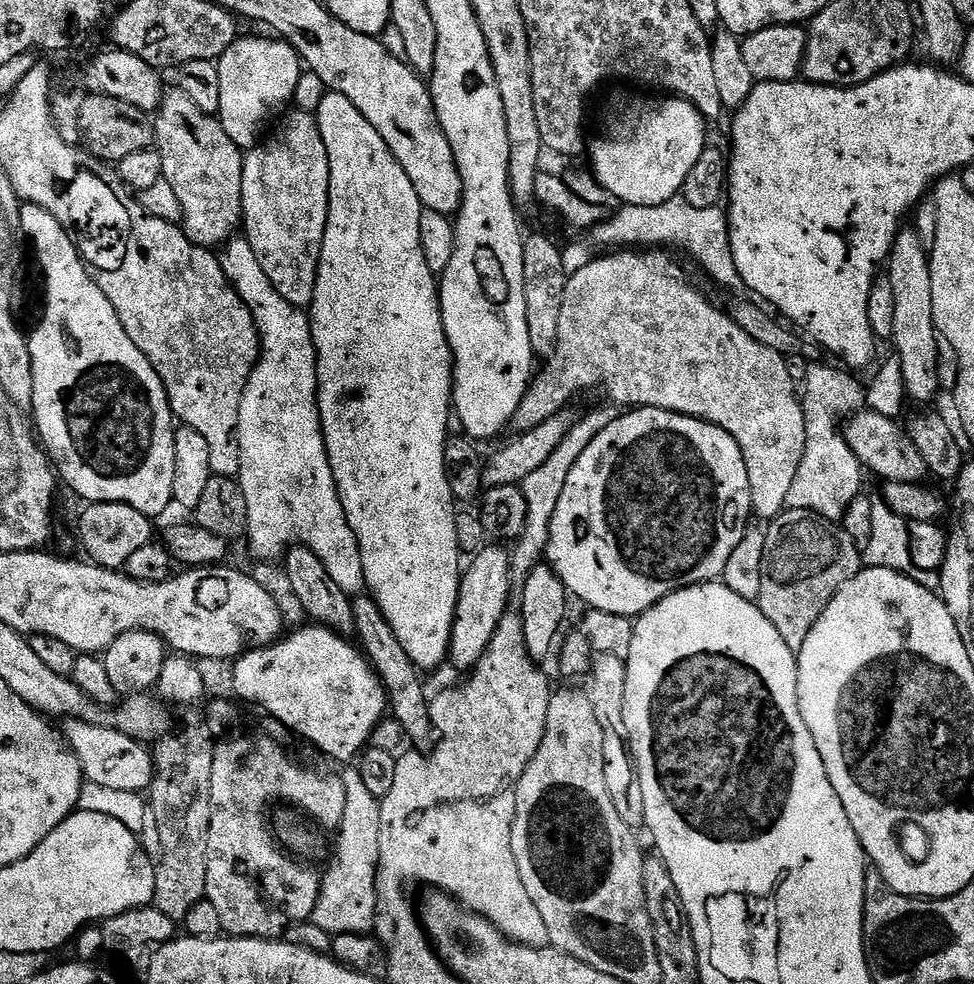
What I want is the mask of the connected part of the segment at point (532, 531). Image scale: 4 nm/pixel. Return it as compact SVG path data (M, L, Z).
M608 406L605 412L592 412L589 416L581 415L554 454L522 483L528 513L526 530L522 530L518 543L513 547L517 548L511 549L510 552L513 585L523 585L524 577L531 574L533 568L541 563L542 557L547 553L550 522L554 518L554 510L558 510L558 498L562 498L566 478L570 478L570 470L574 470L574 462L578 462L578 458L582 458L582 450L586 450L586 446L590 446L590 442L594 442L594 438L598 438L598 434L606 430L606 426L610 426L610 422L614 422L621 415L621 409L616 406Z

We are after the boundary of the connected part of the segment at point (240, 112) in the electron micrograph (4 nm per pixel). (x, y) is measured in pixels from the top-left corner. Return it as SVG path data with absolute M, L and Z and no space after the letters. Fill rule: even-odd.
M241 35L221 54L218 61L220 66L218 78L222 82L222 102L218 119L222 130L226 130L226 134L230 134L230 142L234 142L241 150L256 147L265 129L293 103L296 94L298 78L302 71L300 56L284 40L271 39L267 40L264 36Z

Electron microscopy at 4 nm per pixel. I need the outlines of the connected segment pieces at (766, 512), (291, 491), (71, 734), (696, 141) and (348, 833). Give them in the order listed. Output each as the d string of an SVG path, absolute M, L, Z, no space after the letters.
M616 250L611 254L604 254L601 258L593 258L593 260L586 266L582 266L582 270L571 273L568 277L568 285L566 286L566 298L562 298L562 318L558 322L558 346L554 350L554 354L546 361L543 365L544 369L539 369L538 375L533 379L532 383L528 386L528 392L522 398L522 402L518 406L518 410L514 410L510 421L510 427L513 428L513 433L521 434L523 432L528 432L534 430L536 426L541 426L547 419L552 418L554 415L558 414L560 411L567 409L569 405L572 404L571 400L575 398L579 392L596 392L601 388L602 391L608 392L608 396L613 405L616 406L627 406L629 409L633 408L661 408L667 412L677 412L683 416L693 416L699 420L705 420L711 424L717 424L722 430L726 430L726 434L730 434L730 438L734 438L734 442L738 442L738 446L742 450L744 455L744 461L748 464L748 477L750 478L750 498L752 499L752 510L757 517L761 516L764 522L770 522L775 516L780 515L781 512L788 508L788 503L786 502L786 494L790 494L790 486L794 482L795 476L798 475L798 466L802 466L802 454L806 454L806 422L804 421L804 405L802 403L801 397L798 395L798 384L791 380L789 377L789 371L786 370L785 357L780 356L774 350L770 350L770 346L762 346L762 342L754 342L754 338L750 338L750 334L746 334L746 330L742 330L742 326L738 326L738 322L734 322L731 315L727 311L724 312L716 304L711 304L690 281L684 277L684 272L667 256L669 253L664 250L648 250L645 256L639 256L639 251L636 250Z
M233 238L229 240L227 244L223 245L219 258L226 278L234 286L234 290L240 295L242 302L246 302L246 306L254 318L256 329L260 335L260 360L256 363L256 369L252 371L250 378L246 382L246 390L242 394L242 406L238 410L238 426L236 427L236 441L240 447L240 475L238 483L242 494L246 494L246 514L248 515L246 541L248 540L253 554L260 560L276 560L279 556L281 559L288 549L293 546L307 546L311 548L313 552L318 554L322 566L326 566L326 574L330 574L330 578L334 578L334 582L338 582L338 586L342 586L344 592L355 598L365 591L362 554L358 546L358 538L354 538L354 530L350 530L350 522L346 522L346 514L342 510L342 502L336 489L334 474L330 470L328 451L324 445L324 431L320 425L320 411L316 401L316 347L312 341L312 321L309 313L303 308L296 308L290 302L286 302L286 298L282 298L282 294L278 294L278 290L274 290L270 278L266 278L262 265L258 263L258 258L254 258L254 250L249 246L247 239Z
M68 720L62 735L84 771L87 783L113 790L147 793L156 777L156 761L147 743L130 738L113 728L88 724L84 720Z
M675 94L665 95L664 100L643 100L640 96L628 96L620 100L612 108L604 129L596 141L591 141L590 171L596 180L608 191L609 197L621 205L658 206L670 198L681 195L686 174L694 167L694 162L702 158L706 147L704 141L704 115L689 100L681 100Z
M348 766L342 775L346 786L346 810L338 829L336 857L323 873L318 902L312 911L311 927L328 932L329 937L342 934L371 933L376 927L376 871L380 865L378 830L382 830L381 800L370 794L359 767Z

